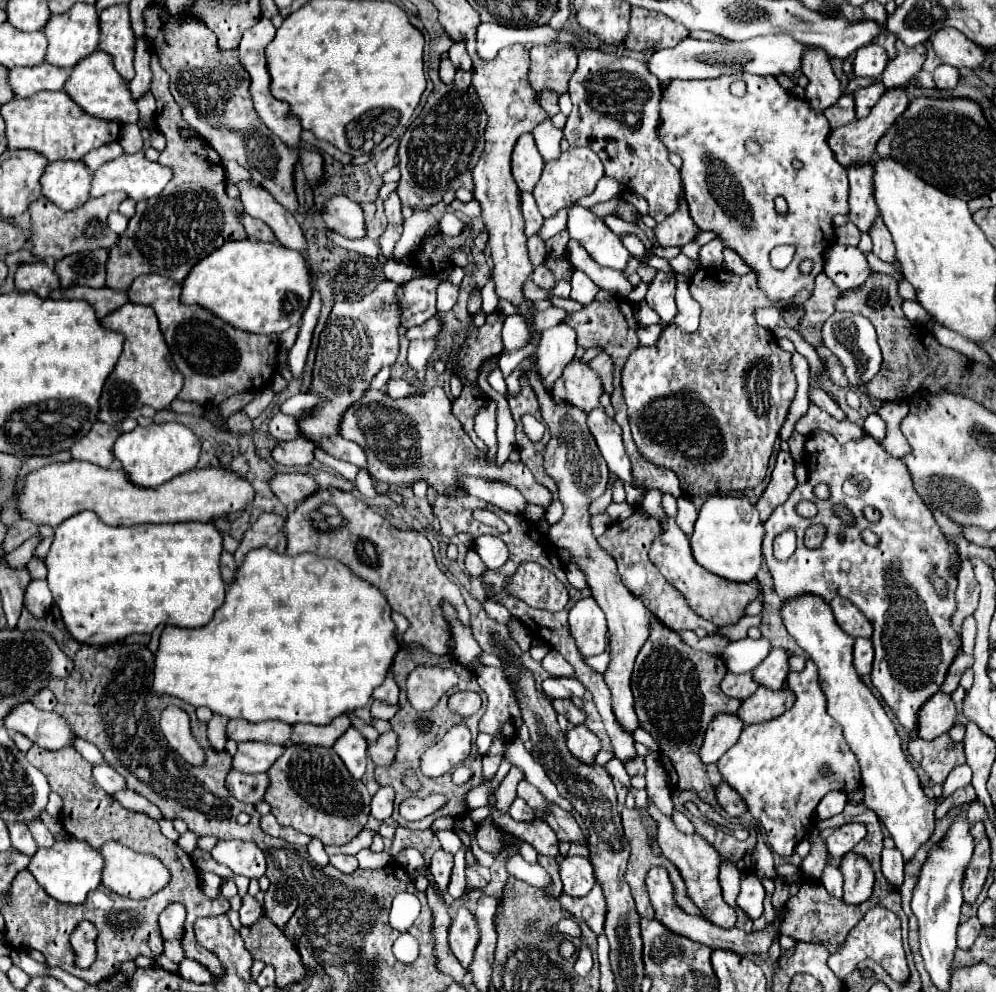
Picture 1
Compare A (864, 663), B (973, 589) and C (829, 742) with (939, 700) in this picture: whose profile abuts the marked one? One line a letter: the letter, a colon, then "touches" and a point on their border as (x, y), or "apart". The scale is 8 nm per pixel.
A: apart
B: apart
C: apart

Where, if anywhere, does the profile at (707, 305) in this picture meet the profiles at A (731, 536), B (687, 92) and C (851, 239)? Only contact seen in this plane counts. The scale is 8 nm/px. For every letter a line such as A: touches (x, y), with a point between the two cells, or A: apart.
A: touches (715, 494)
B: touches (763, 290)
C: apart

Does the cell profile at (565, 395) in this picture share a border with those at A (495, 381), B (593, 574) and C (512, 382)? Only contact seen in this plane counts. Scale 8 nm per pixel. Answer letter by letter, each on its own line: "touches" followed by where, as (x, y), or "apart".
A: apart
B: touches (568, 403)
C: apart

